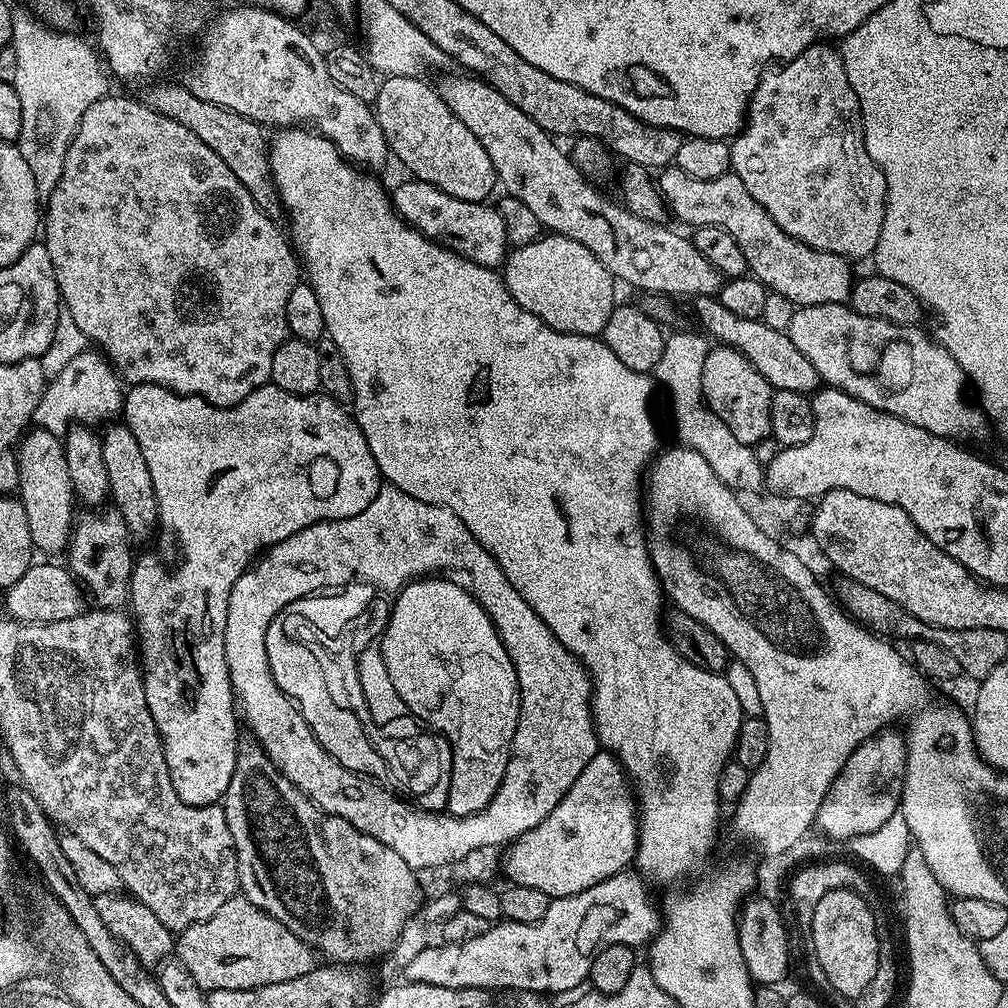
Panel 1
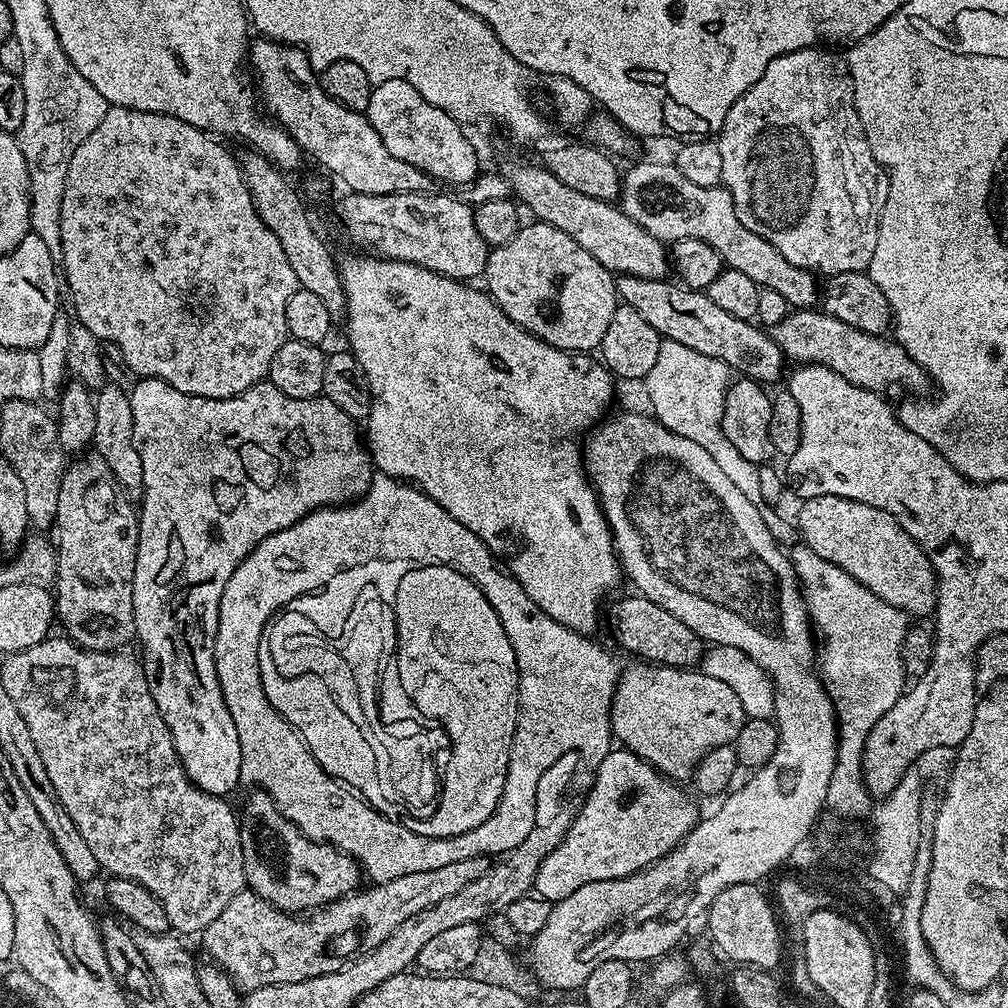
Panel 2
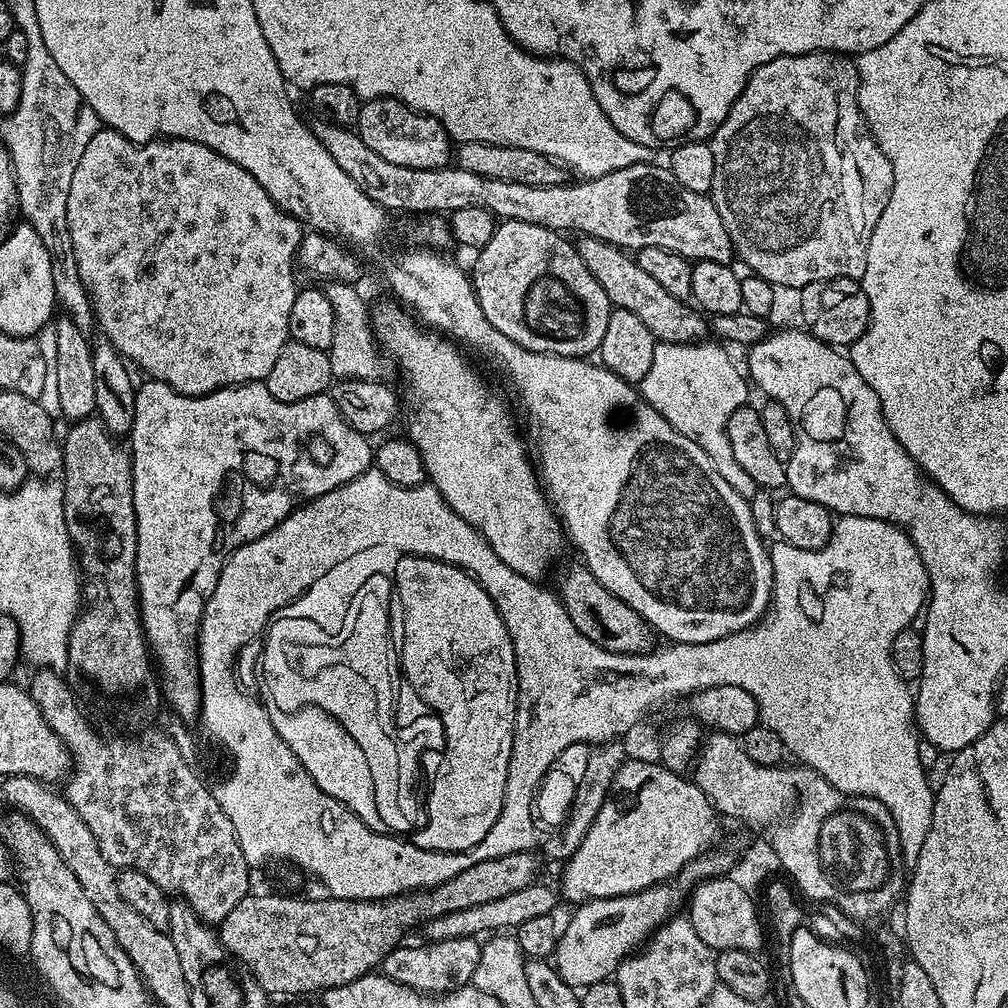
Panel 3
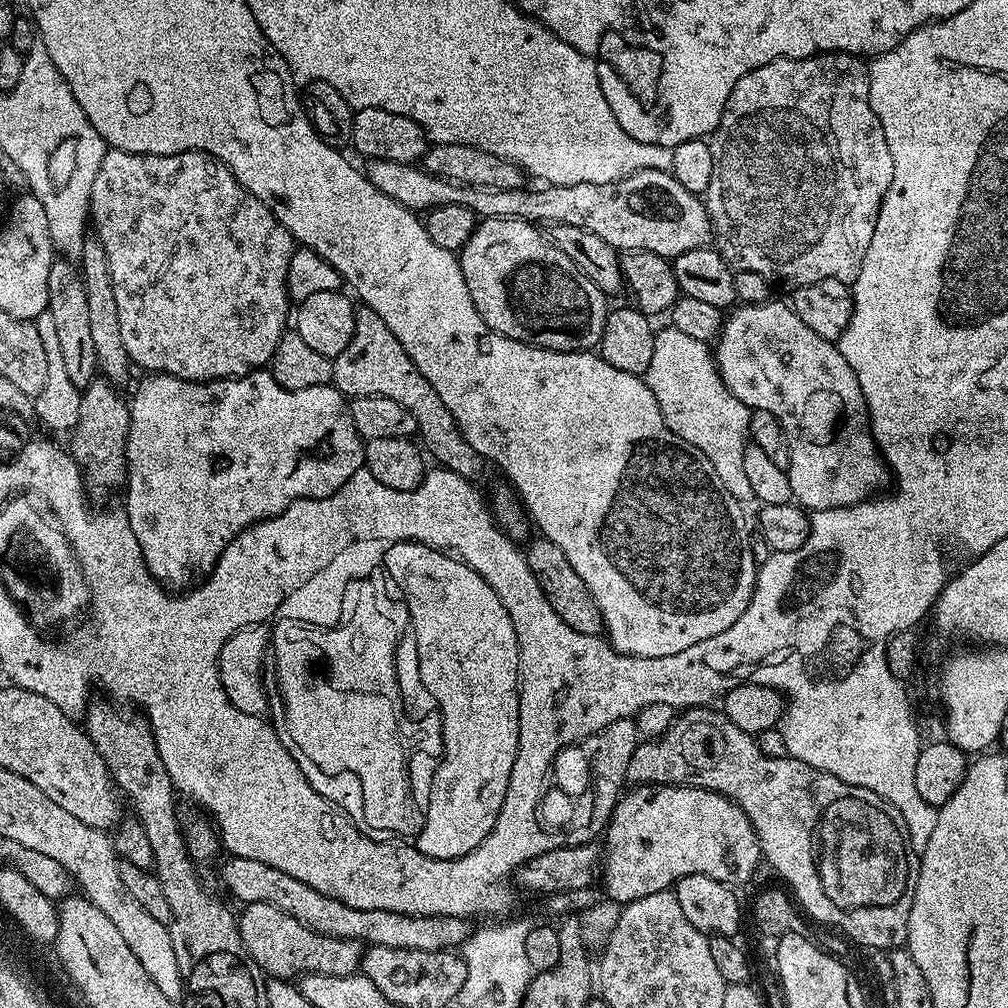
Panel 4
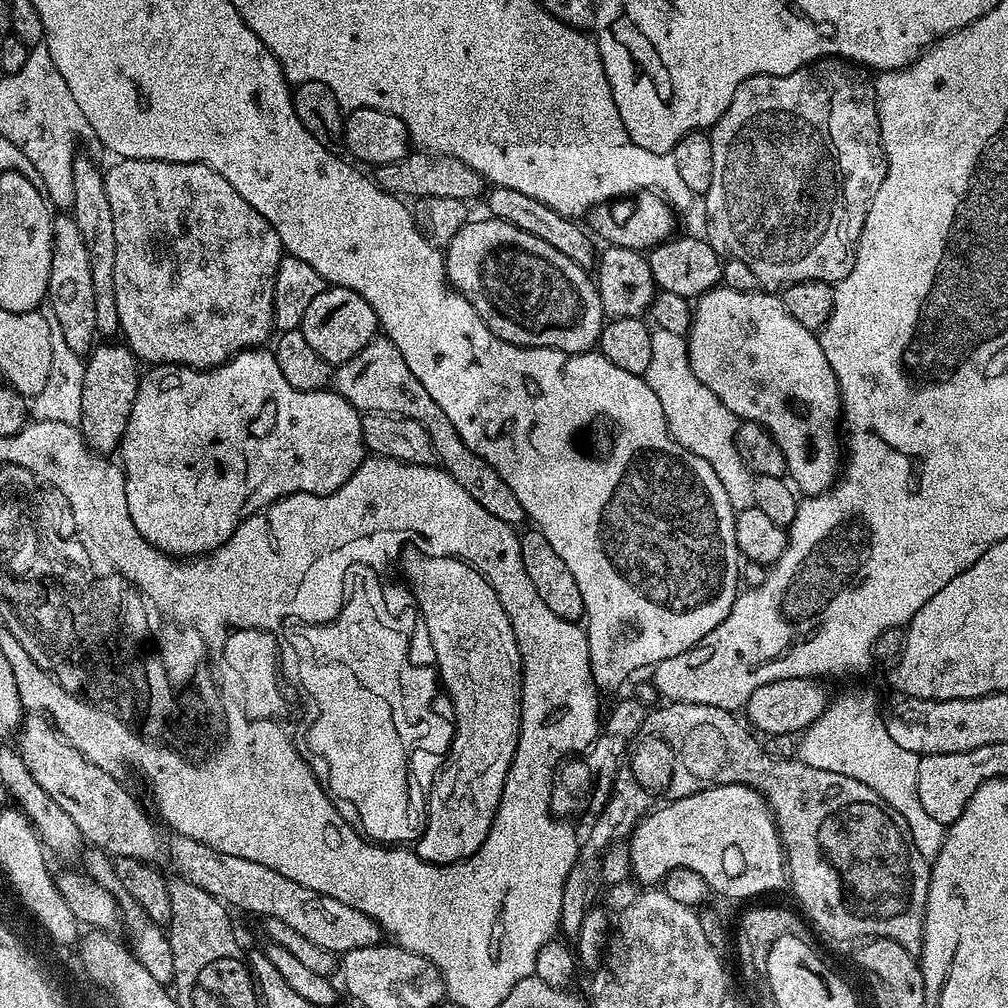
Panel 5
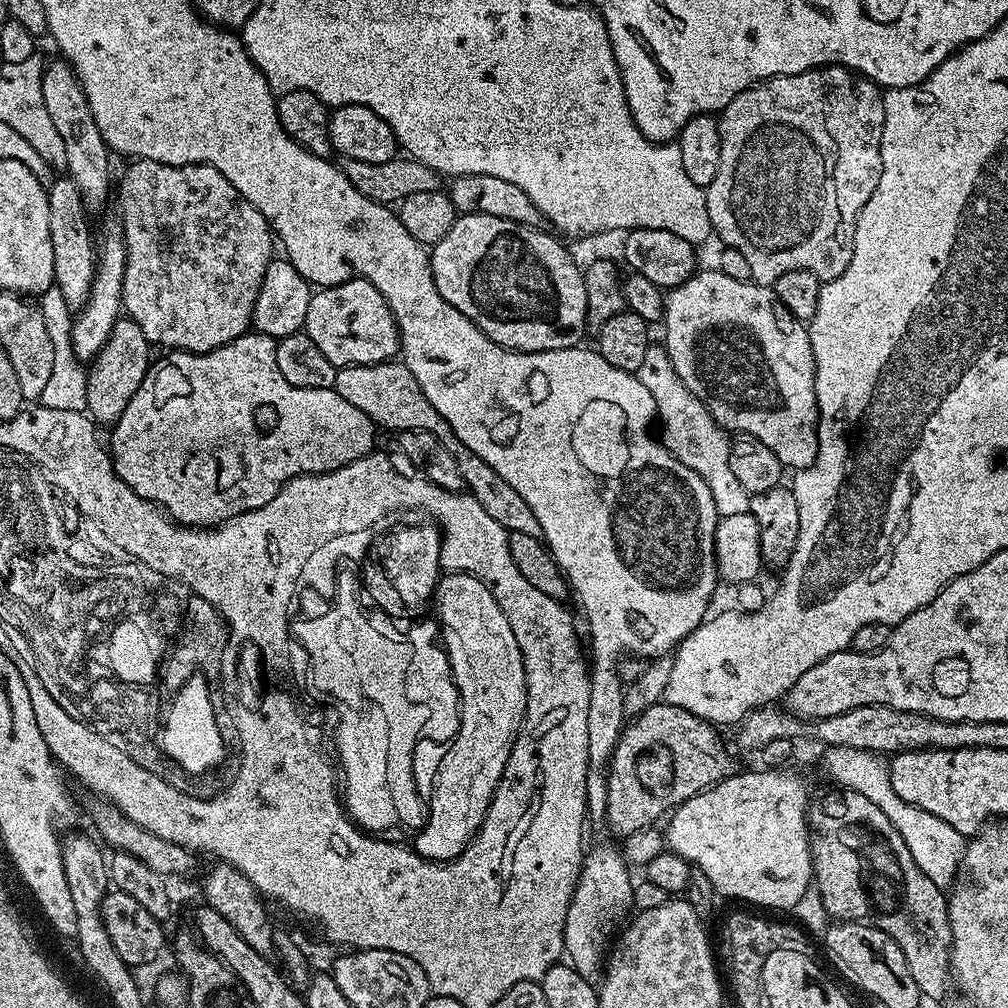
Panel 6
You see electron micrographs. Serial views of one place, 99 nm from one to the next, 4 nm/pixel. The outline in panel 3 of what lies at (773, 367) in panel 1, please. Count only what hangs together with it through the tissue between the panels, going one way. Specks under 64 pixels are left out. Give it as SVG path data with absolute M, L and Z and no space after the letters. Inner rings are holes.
M581 235L575 245L582 262L586 262L586 270L590 270L594 278L598 278L598 286L606 290L606 298L613 308L630 310L630 314L637 316L655 334L657 341L686 344L703 341L707 337L704 335L709 335L709 321L691 303L674 298L674 294L666 294L666 290L662 290L662 286L658 286L658 282L650 274L646 274L642 266L636 264L625 249L610 244L607 240L586 235Z

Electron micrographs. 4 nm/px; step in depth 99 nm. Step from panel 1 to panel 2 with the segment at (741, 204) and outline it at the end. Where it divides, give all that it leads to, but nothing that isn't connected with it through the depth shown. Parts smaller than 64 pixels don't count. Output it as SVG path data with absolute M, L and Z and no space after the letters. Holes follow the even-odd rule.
M668 162L668 164L636 164L629 172L623 173L618 204L631 220L636 222L638 226L642 226L642 230L654 234L654 238L665 242L682 238L698 238L702 242L714 246L714 250L718 250L718 254L723 258L727 267L742 270L742 274L746 274L746 278L750 278L761 288L778 290L778 294L782 294L782 298L786 298L786 302L793 309L808 310L815 305L812 304L815 300L817 303L817 277L805 268L799 268L794 266L792 262L786 262L786 258L782 258L782 254L778 254L778 250L766 237L754 234L754 230L746 230L746 226L742 226L742 222L738 222L734 202L723 186L707 188L706 186L698 186L695 182L689 182L687 178L682 178L682 174L672 162Z

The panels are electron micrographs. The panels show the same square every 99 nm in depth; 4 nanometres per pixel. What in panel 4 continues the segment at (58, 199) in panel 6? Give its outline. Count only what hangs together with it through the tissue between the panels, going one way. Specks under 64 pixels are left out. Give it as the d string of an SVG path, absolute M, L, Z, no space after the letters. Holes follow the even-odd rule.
M67 258L53 259L48 279L48 307L46 311L54 318L54 326L58 333L58 347L62 353L62 362L66 366L66 374L74 387L81 390L97 379L96 355L94 341L90 335L90 317L86 303L86 286L80 277L79 267Z

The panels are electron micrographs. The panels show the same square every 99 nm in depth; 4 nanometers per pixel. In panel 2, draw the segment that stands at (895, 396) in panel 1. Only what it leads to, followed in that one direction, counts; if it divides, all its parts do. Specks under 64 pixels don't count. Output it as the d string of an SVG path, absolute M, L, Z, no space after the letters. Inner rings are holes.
M792 310L782 322L778 322L770 330L772 341L782 349L785 357L796 359L800 364L821 364L854 382L854 386L865 388L871 392L887 393L887 388L909 388L909 393L916 394L920 387L926 384L926 373L918 366L918 362L910 356L908 351L895 339L881 334L875 336L869 332L858 330L854 326L846 326L844 322L838 322L829 312L823 310Z

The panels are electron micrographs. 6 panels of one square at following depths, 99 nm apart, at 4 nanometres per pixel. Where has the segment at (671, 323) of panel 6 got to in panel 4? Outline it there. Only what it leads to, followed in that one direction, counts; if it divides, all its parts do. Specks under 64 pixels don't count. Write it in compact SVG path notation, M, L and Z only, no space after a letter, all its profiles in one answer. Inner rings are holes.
M769 298L765 304L745 304L736 306L727 313L723 321L723 328L714 344L714 355L716 357L716 369L720 371L720 377L724 385L738 398L746 407L751 410L766 410L778 418L782 430L786 430L788 441L790 442L790 463L787 466L787 474L790 478L790 490L792 491L792 500L799 504L805 510L812 512L821 512L827 508L849 508L855 504L860 504L864 500L871 500L881 491L880 487L884 483L889 483L890 469L884 463L881 449L876 445L876 437L872 434L872 425L868 423L868 403L864 400L862 386L858 386L856 372L850 370L850 362L842 358L839 347L833 341L822 338L798 318L798 314L787 303L784 304L777 298Z

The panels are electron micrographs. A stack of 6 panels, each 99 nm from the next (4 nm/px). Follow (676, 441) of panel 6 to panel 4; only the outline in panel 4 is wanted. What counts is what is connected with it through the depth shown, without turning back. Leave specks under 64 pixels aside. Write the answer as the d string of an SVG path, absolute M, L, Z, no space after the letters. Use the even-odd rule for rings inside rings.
M665 326L664 329L661 327L654 338L654 354L650 358L646 379L654 398L658 398L664 425L674 434L678 434L678 438L690 442L690 446L702 450L702 454L710 458L710 466L714 466L716 472L715 479L734 499L741 504L751 501L754 494L746 477L744 449L752 410L738 398L734 398L734 394L730 394L730 390L722 382L720 371L716 369L713 349L703 340L682 334L682 330L671 326Z

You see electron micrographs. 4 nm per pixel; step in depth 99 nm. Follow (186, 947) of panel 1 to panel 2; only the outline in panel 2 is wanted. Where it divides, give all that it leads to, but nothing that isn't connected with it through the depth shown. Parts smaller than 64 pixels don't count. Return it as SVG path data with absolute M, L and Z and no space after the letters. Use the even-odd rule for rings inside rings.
M475 856L450 862L450 866L438 866L438 870L402 874L384 884L373 883L368 886L372 888L365 887L341 900L333 900L303 918L274 907L257 892L245 890L230 898L230 906L226 906L226 910L222 910L222 914L204 928L202 939L213 956L209 957L241 989L306 982L306 978L336 972L361 953L374 950L386 942L402 922L414 918L414 914L422 910L430 910L430 906L438 906L442 898L458 894L458 890L470 882L482 878L489 867L489 857Z

